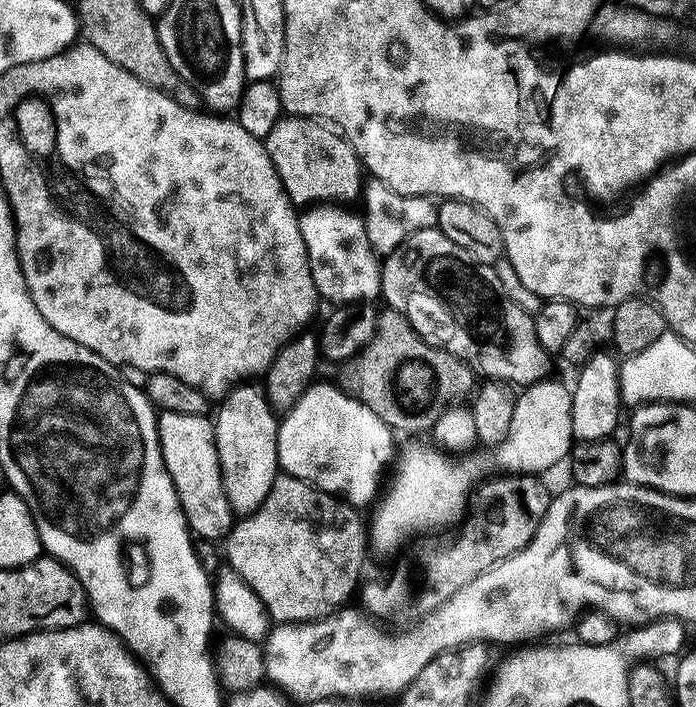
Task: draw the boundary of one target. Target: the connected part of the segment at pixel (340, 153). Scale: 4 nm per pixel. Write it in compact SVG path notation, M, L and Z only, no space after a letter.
M284 114L281 115L280 120L274 122L274 128L270 130L270 134L268 136L263 137L263 141L266 154L270 154L270 162L274 162L274 170L278 170L278 178L282 178L282 186L288 192L288 196L292 199L293 204L297 206L312 206L317 202L336 202L342 199L340 198L342 196L359 197L361 195L362 179L360 180L360 172L362 176L362 165L360 163L360 159L358 159L356 151L349 146L343 135L341 135L339 131L333 130L327 123L321 122L311 116L290 116Z

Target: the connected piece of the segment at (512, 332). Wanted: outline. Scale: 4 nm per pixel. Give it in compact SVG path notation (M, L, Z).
M433 226L411 232L393 252L387 253L380 274L383 303L401 312L424 341L444 348L481 377L511 382L516 386L539 384L549 379L553 357L538 342L533 313L522 310L503 290L491 264L475 264L465 256L462 246L454 246L446 234Z

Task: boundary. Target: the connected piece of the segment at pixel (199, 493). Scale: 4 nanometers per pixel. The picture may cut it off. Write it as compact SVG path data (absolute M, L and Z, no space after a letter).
M160 412L156 433L160 439L164 465L176 487L189 529L204 540L223 541L232 531L234 513L224 493L213 421L207 415Z

